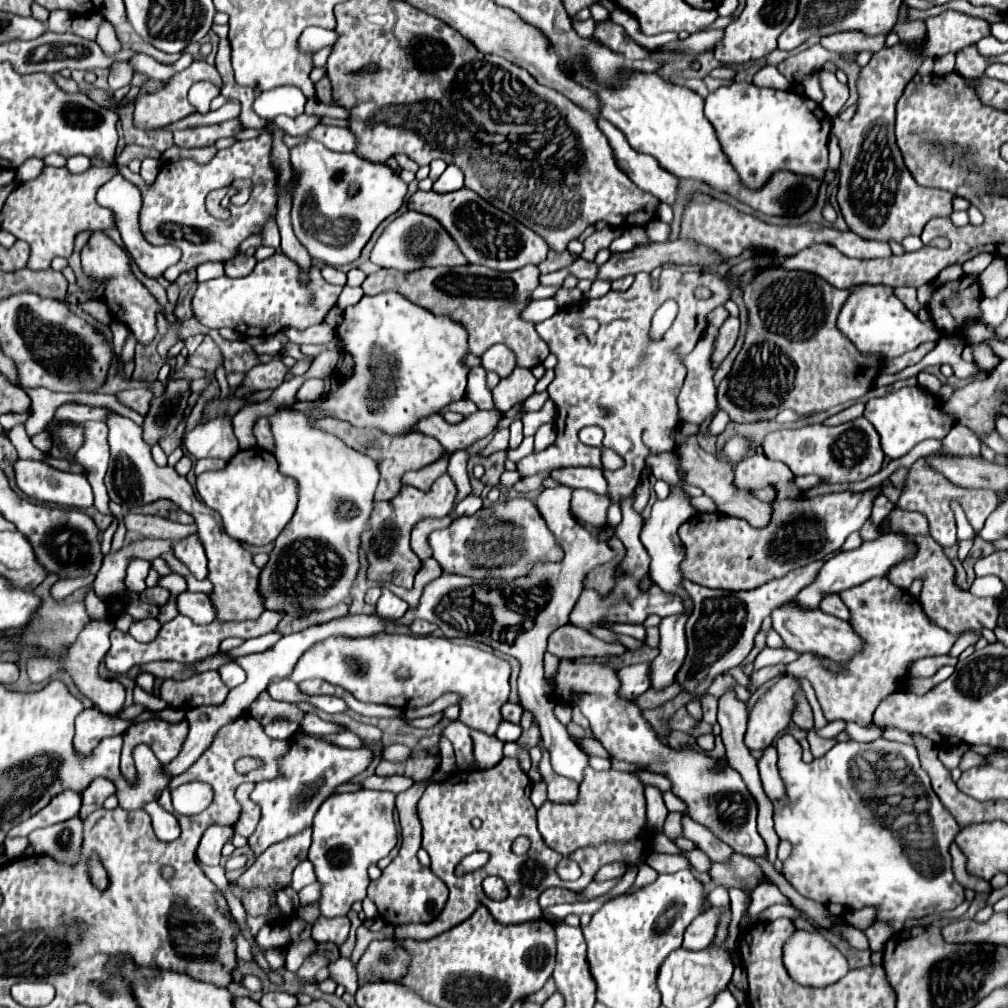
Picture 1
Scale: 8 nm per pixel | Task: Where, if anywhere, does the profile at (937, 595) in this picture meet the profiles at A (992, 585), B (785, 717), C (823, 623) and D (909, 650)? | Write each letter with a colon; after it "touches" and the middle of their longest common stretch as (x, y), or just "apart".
A: touches (984, 596)
B: apart
C: apart
D: touches (935, 621)

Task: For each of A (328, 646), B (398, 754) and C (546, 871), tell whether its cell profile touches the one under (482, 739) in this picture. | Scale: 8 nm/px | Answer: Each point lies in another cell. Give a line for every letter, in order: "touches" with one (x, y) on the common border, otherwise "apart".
A: touches (483, 731)
B: apart
C: touches (492, 766)

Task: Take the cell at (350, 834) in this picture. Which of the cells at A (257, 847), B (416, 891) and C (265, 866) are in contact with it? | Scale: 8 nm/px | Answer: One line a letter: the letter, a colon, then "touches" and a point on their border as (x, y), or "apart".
A: touches (318, 809)
B: touches (367, 887)
C: touches (310, 842)

